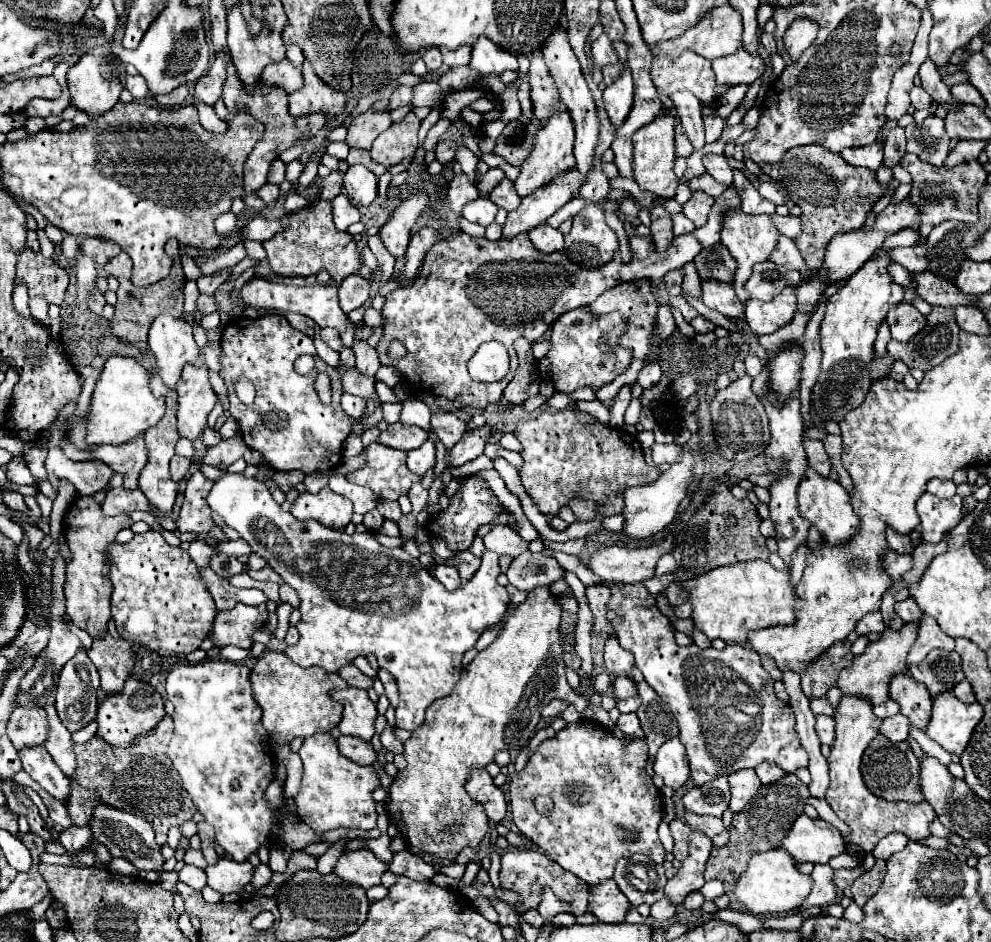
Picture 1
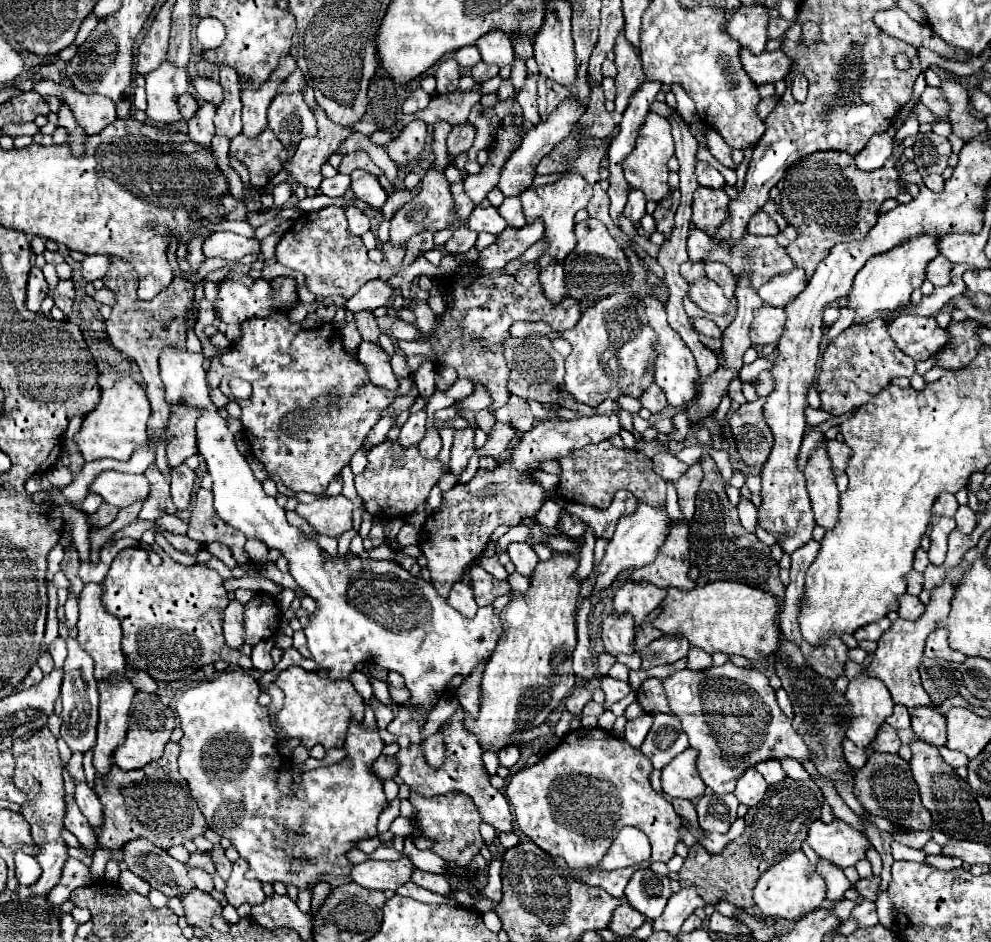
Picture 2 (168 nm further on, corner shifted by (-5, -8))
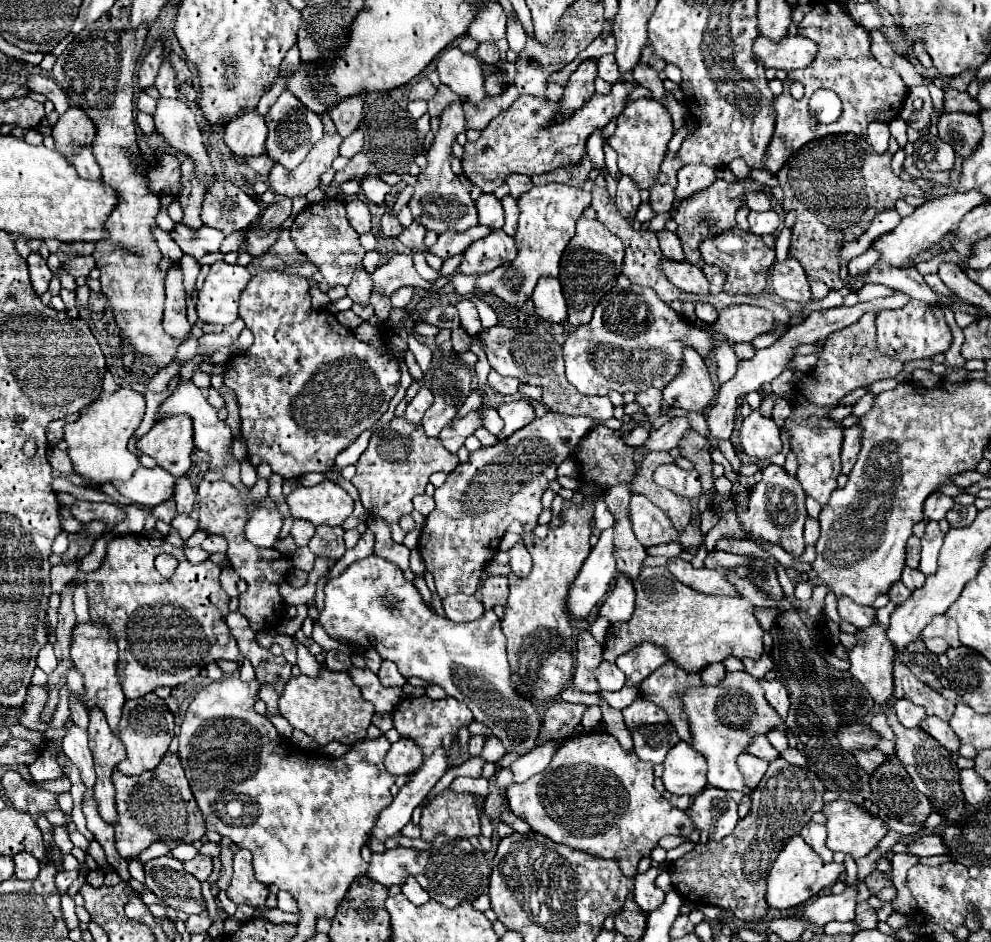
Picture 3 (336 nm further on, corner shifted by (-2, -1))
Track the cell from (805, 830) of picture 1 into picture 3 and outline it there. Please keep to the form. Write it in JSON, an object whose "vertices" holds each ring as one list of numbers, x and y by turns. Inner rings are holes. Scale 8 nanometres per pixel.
{"vertices":[[833,801,825,803,823,813,827,815,827,847,831,851,841,851,853,855,853,859,865,857,877,843,887,835,887,823,873,813,865,813,865,809,857,809,857,805,849,805,849,801]]}

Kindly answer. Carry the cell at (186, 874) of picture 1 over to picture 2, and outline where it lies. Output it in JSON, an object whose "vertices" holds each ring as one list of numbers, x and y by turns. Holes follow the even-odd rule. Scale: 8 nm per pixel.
{"vertices":[[194,868,194,870,188,872,188,876,192,878,192,882,196,884,198,890,202,890,202,892,212,892,212,890,214,890,212,876,210,876,208,872,204,872,204,870,200,870,200,868]]}

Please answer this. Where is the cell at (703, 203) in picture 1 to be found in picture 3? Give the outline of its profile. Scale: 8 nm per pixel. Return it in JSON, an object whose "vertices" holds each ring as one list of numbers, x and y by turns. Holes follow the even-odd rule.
{"vertices":[[717,179,709,189,703,189,701,193,695,193,691,199,683,201,673,217,673,221,677,223,677,237,681,239,681,247,685,251,685,259,697,267,703,267,705,261,699,253,699,243,705,237,715,237,717,233,725,233,725,229,733,229,735,223,735,213,745,207,745,195,753,193,753,191,763,191,765,187,761,183,757,183,755,179,745,179,745,181,737,181,737,183,727,183]]}

